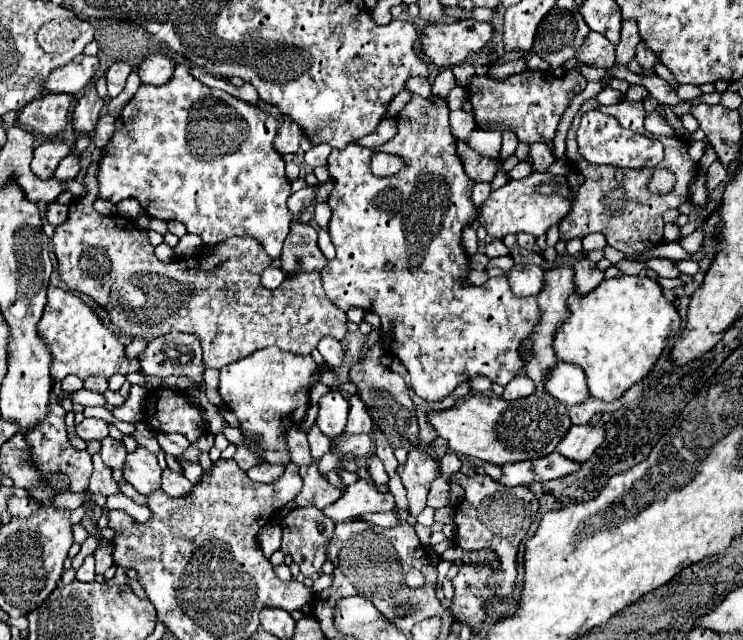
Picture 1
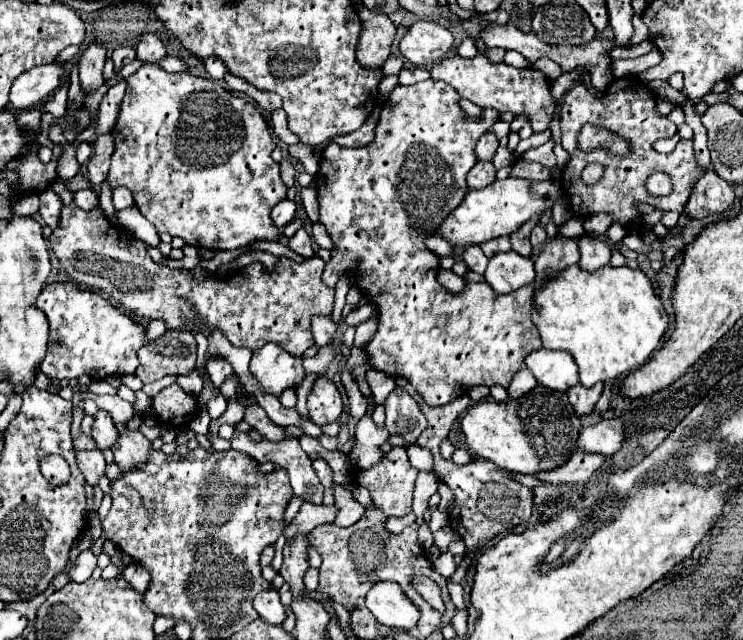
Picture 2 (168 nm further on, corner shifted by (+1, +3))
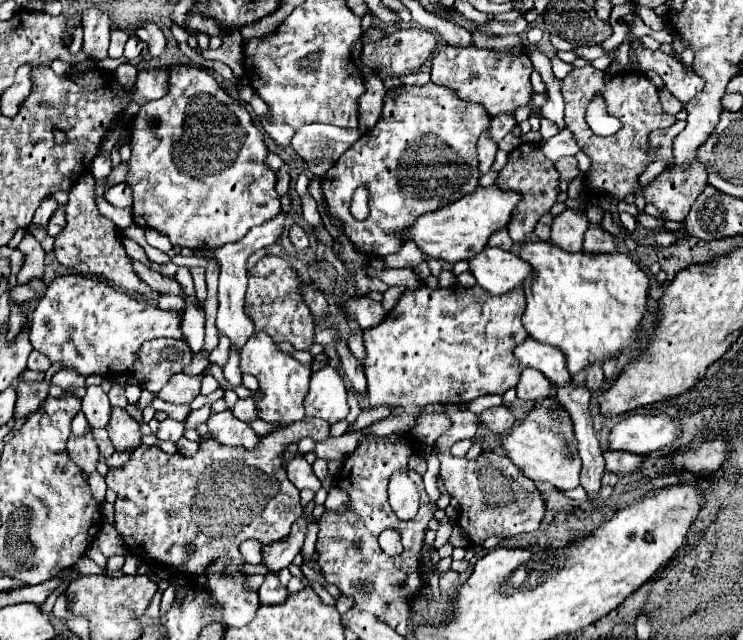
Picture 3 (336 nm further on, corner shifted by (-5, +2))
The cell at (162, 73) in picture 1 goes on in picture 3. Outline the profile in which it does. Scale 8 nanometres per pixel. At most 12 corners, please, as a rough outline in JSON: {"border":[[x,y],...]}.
{"border":[[140,23],[136,37],[148,45],[152,57],[166,49],[166,39],[156,23]]}

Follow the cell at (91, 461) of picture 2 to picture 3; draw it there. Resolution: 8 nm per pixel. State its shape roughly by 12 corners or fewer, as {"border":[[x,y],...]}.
{"border":[[92,431],[70,435],[66,451],[84,471],[96,471],[98,445]]}

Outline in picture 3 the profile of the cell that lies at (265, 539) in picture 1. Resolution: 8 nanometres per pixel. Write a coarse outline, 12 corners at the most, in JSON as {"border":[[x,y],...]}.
{"border":[[246,541],[246,563],[262,561],[262,545]]}

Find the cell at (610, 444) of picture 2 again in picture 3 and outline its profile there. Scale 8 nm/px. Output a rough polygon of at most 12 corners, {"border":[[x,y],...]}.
{"border":[[632,415],[610,431],[612,451],[648,455],[672,445],[680,421]]}

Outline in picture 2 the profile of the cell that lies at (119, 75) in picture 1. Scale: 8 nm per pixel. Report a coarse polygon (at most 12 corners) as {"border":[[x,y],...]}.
{"border":[[122,46],[112,52],[114,68],[136,58],[134,48]]}

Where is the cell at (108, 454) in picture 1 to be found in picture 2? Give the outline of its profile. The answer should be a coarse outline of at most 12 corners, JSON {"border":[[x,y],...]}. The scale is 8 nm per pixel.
{"border":[[100,410],[92,426],[98,450],[108,450],[118,438],[112,416]]}

